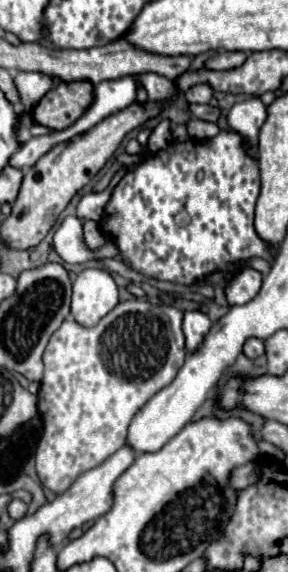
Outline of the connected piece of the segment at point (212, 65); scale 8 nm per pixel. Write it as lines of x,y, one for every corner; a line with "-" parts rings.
220,51
216,53
214,59
210,59
206,63
208,69
220,69
220,71
228,71
228,69
234,69
234,67
240,67
244,61
246,61
246,53
242,51

